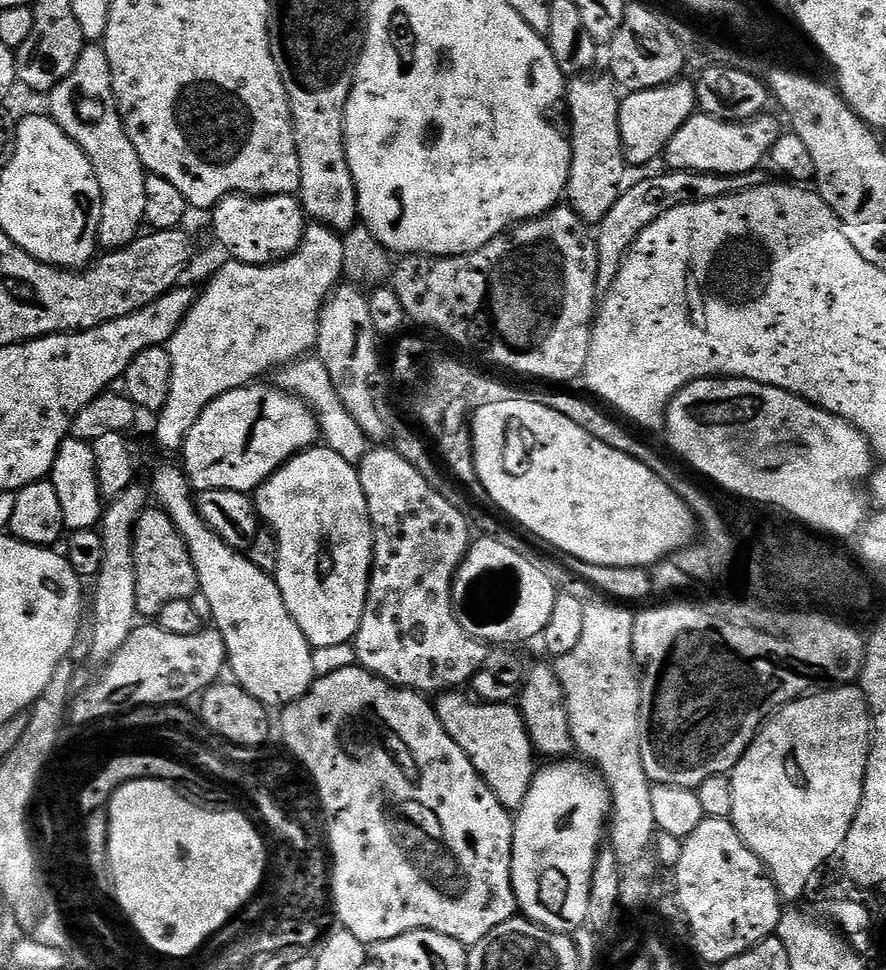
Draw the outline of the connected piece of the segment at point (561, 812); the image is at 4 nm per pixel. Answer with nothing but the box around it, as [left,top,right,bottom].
[512,758,612,933]

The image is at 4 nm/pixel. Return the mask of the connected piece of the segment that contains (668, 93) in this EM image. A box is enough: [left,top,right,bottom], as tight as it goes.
[618,78,697,165]

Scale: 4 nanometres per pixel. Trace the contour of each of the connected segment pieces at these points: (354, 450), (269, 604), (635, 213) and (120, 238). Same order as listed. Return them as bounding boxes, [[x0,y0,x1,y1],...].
[[279,354,370,466],[150,464,317,710],[595,168,746,294],[46,42,148,250]]

